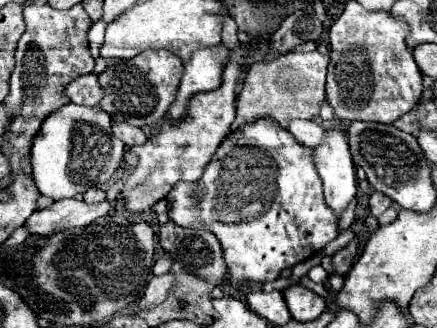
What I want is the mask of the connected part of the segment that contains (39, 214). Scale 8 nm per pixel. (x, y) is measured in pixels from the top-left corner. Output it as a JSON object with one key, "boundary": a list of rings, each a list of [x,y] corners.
{"boundary":[[[60,199],[54,201],[54,205],[48,209],[34,211],[24,225],[30,233],[48,235],[60,229],[90,225],[98,217],[110,215],[112,211],[114,211],[114,203],[110,203],[108,199],[94,205],[88,205],[86,201],[80,199]]]}

